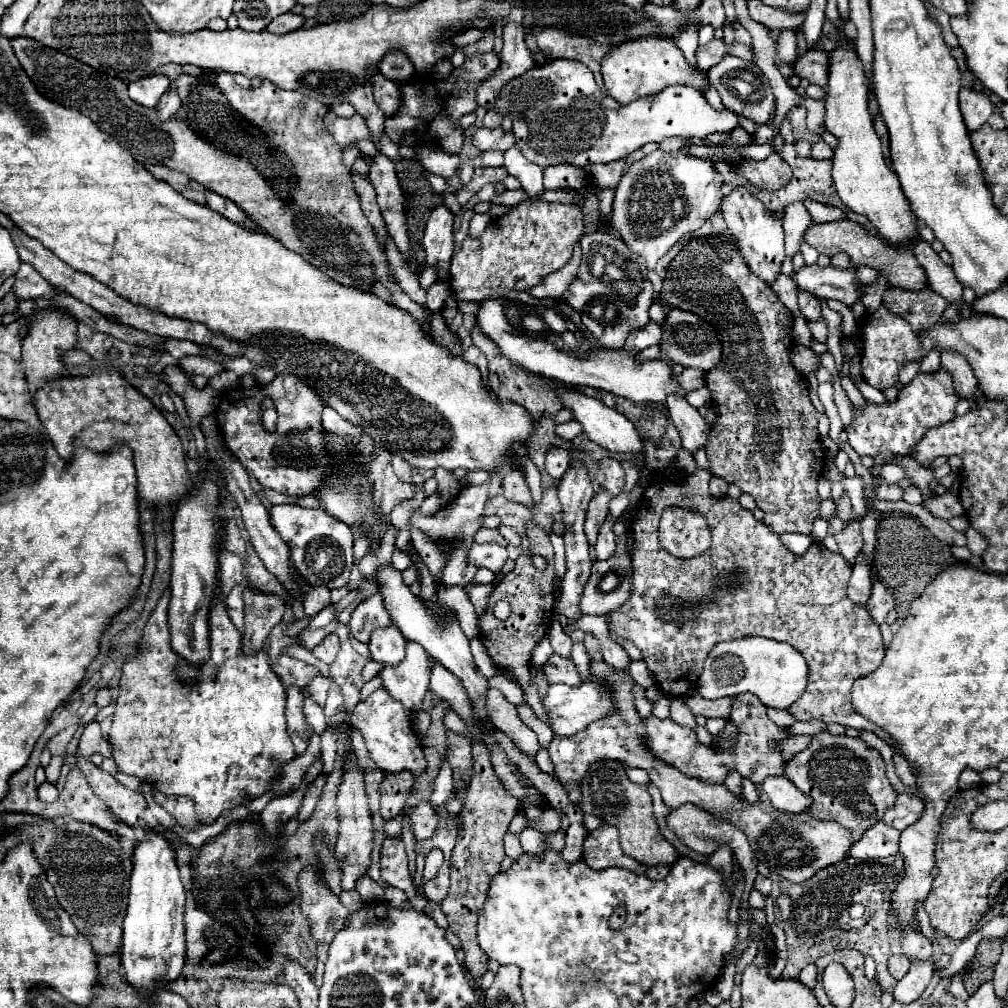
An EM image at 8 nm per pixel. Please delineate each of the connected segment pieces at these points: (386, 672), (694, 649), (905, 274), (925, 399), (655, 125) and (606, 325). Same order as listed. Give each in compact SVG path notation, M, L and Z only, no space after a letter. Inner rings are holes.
M408 642L404 660L396 666L384 666L380 678L394 700L400 700L408 710L418 712L428 690L432 666L434 662L428 652L420 644Z
M696 470L696 474L686 476L684 484L670 484L654 478L646 488L642 504L638 508L636 522L632 524L634 536L634 572L632 572L632 596L630 600L610 614L610 638L626 638L634 642L648 670L654 674L660 690L666 696L688 696L694 692L694 684L704 668L704 660L714 644L744 638L744 636L764 636L770 640L786 642L794 646L806 660L810 668L808 692L802 694L790 714L796 720L822 720L826 724L840 722L848 728L874 732L878 738L894 746L894 740L886 736L878 726L860 716L850 704L850 690L854 680L872 674L884 658L884 644L880 636L880 626L870 618L864 606L854 604L846 596L846 586L850 580L850 566L836 552L826 550L822 544L814 542L804 556L794 556L764 522L758 522L750 510L744 510L738 502L728 496L716 498L708 492L708 482L712 474L706 470ZM680 506L702 514L706 520L714 520L712 544L700 556L692 560L680 560L668 554L658 542L658 522L666 508Z
M836 220L836 222L822 222L822 224L812 222L810 228L806 230L806 242L812 248L816 248L818 254L824 254L824 256L834 256L838 252L848 254L850 264L854 268L870 266L878 274L886 276L890 286L904 288L904 290L922 290L922 288L926 288L926 274L924 274L922 266L918 264L918 260L916 260L916 256L912 254L910 248L890 246L880 236L868 236L862 226L858 226L850 220Z
M944 368L932 374L918 372L910 384L900 388L896 400L886 404L866 402L864 410L854 408L854 420L846 428L848 442L860 456L874 458L874 456L890 456L892 452L894 462L896 456L908 456L910 450L922 440L922 436L930 428L950 422L954 418L954 408L958 400L960 398L956 394L950 372L946 372ZM888 418L892 418L892 422Z
M552 60L546 64L546 68L532 68L532 72L526 72L514 80L510 80L496 102L496 110L500 110L504 116L512 116L514 126L512 132L516 136L516 144L520 146L522 154L536 162L538 166L554 166L554 164L572 164L578 168L584 168L588 164L608 164L620 158L628 158L632 152L640 150L648 142L662 142L670 136L682 136L682 138L706 138L710 134L726 134L734 132L740 122L738 116L730 110L716 110L712 108L704 94L698 92L698 88L690 86L670 86L662 92L638 98L630 104L618 104L616 100L612 104L604 106L602 92L594 82L594 74L584 66L578 64L578 60Z
M584 234L580 238L580 248L582 264L566 290L564 300L580 314L582 324L596 336L600 346L618 350L624 346L630 330L644 328L650 322L648 308L652 304L652 282L648 280L646 262L636 252L630 252L630 248L614 234Z

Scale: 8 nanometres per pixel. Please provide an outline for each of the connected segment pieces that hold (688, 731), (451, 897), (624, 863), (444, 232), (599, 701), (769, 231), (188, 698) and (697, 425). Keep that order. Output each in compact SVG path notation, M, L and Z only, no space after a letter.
M754 694L736 696L731 708L730 720L738 728L738 738L736 738L734 748L728 748L728 750L716 750L712 746L700 744L692 728L680 726L670 718L660 720L656 716L650 716L648 720L644 720L644 726L648 730L648 744L654 756L672 764L674 768L678 768L680 772L684 772L690 778L698 778L710 784L724 784L728 772L734 770L742 778L748 778L756 788L760 788L764 778L784 776L786 760L780 752L780 742L792 736L788 728L774 724L766 714L766 706Z
M476 740L472 744L472 758L474 758L472 780L466 792L462 812L458 816L460 830L450 858L450 890L442 900L440 908L450 924L450 930L462 940L462 950L466 954L466 970L472 974L476 982L480 982L480 976L486 972L488 966L488 956L478 946L476 924L482 904L486 902L490 880L500 872L500 862L506 856L502 838L508 832L508 824L518 814L518 800L508 796L506 790L502 788L490 762L490 750L482 744L482 740Z
M602 826L584 840L584 862L594 870L604 870L608 866L620 866L628 868L636 874L646 874L646 866L636 862L634 858L628 858L618 844L618 830L614 826Z
M438 206L428 218L422 238L422 246L426 252L424 264L436 270L438 282L448 282L450 278L450 260L454 254L452 224L454 212L450 212L446 206Z
M584 680L582 686L578 686L578 688L572 688L566 684L550 684L542 704L550 718L548 726L552 728L554 736L572 736L572 734L584 730L590 722L594 722L602 716L610 716L614 710L612 696L608 694L606 684L596 682L596 680Z
M734 188L728 196L724 196L722 202L722 216L726 220L728 232L730 236L738 242L740 246L740 256L744 258L746 266L758 276L762 278L766 284L776 282L776 278L780 276L780 268L782 262L786 258L784 254L784 230L782 230L782 220L766 210L766 206L746 188Z
M168 590L162 594L156 610L152 612L152 616L148 618L148 624L146 624L146 630L144 630L144 636L142 636L142 644L138 648L138 654L128 660L122 668L122 680L120 680L120 696L118 696L118 702L116 702L116 712L114 712L114 722L112 722L112 728L110 728L110 746L114 750L114 762L118 766L120 772L124 774L132 774L132 776L138 776L140 780L146 780L154 790L166 794L166 796L188 796L196 802L196 816L200 822L204 824L212 824L216 822L226 810L232 810L236 806L240 806L246 798L258 798L262 796L264 792L270 790L270 782L276 780L282 772L282 766L288 764L296 752L294 752L294 744L286 732L286 718L284 718L284 704L286 704L286 688L282 686L280 678L274 674L274 670L270 668L270 660L268 660L268 654L264 650L258 650L258 652L252 652L252 654L242 654L242 634L236 630L236 626L232 624L230 616L228 616L228 610L220 604L220 594L214 598L214 604L212 604L212 610L210 610L210 660L204 662L200 668L198 668L198 674L200 674L200 680L196 686L188 688L184 684L178 682L178 676L176 676L176 670L174 670L174 664L180 662L182 658L176 656L176 652L172 650L170 646L170 632L168 632L168 620L166 620L166 610L168 610Z
M668 396L666 406L670 412L672 424L680 432L682 448L688 450L690 454L696 454L700 448L706 448L710 426L704 422L698 410L692 408L682 396Z

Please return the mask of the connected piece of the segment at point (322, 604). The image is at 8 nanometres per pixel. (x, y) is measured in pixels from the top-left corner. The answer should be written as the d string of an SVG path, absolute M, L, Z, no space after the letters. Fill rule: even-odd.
M314 588L304 592L304 612L308 618L314 618L320 610L324 610L326 606L330 606L330 592L326 592L324 588Z

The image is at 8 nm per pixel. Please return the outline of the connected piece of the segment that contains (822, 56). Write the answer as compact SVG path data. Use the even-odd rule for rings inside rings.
M816 48L816 50L808 50L804 56L800 56L792 70L798 78L808 78L812 84L818 84L822 88L826 88L828 84L828 52Z

